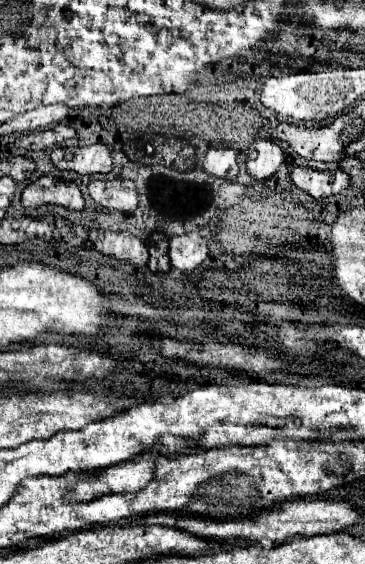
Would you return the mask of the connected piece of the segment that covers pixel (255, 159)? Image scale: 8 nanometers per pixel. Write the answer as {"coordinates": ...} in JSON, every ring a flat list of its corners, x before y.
{"coordinates":[[254,140,246,152,246,170,256,180,270,178,286,160,282,148,270,140]]}

